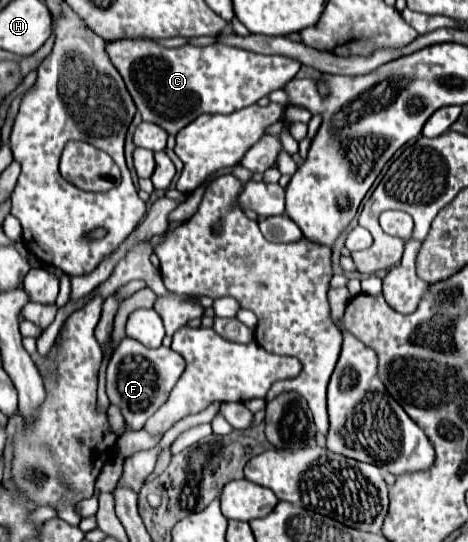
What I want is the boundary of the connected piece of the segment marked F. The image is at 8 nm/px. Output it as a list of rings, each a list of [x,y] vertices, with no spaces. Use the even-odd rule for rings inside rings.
[[[125,337],[119,347],[113,351],[109,367],[107,367],[107,395],[109,401],[121,407],[125,423],[137,431],[145,425],[145,421],[167,401],[173,385],[181,377],[185,369],[185,361],[171,347],[149,349],[135,339]],[[125,357],[143,357],[143,359],[125,359]]]

